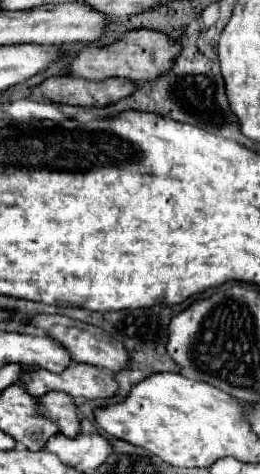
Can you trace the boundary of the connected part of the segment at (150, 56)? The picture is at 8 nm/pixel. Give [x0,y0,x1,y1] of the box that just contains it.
[67,28,179,82]

